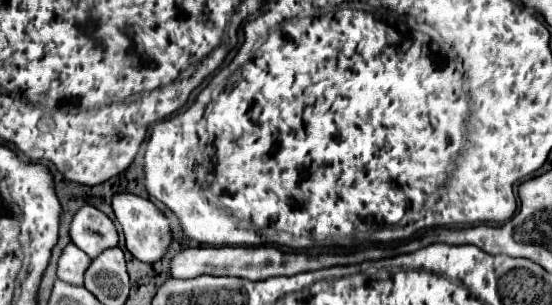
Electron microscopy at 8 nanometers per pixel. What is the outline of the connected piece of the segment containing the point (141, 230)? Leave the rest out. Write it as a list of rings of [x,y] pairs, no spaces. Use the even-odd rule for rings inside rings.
[[[114,193],[112,211],[114,211],[118,223],[122,225],[122,231],[124,231],[124,237],[126,237],[126,249],[136,259],[140,259],[144,263],[154,263],[166,253],[170,239],[172,239],[170,223],[148,199],[132,195],[132,193]]]

